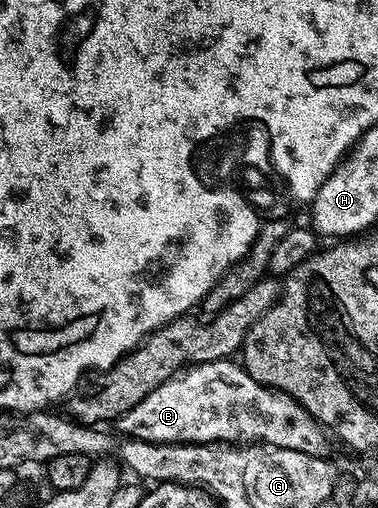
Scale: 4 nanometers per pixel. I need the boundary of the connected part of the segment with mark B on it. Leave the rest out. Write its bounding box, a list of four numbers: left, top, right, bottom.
[113,359,328,456]

